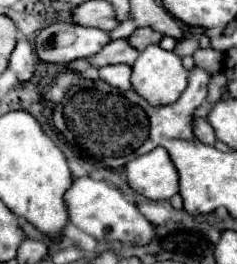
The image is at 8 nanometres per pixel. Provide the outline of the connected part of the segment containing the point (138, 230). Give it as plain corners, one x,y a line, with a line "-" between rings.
77,177
73,179
73,185
63,195
67,205
69,223
79,227
81,231
93,235
97,241
123,241
129,245
147,245
155,229
153,225
139,213
135,203
127,201
125,195
105,181
95,181
91,177

